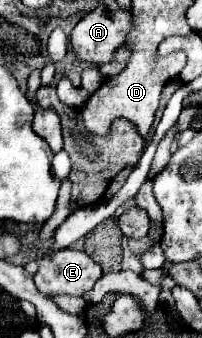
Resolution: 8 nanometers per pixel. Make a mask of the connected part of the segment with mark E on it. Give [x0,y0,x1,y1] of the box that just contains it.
[31,248,103,296]

